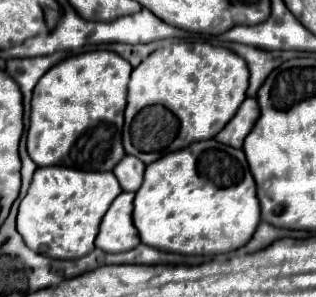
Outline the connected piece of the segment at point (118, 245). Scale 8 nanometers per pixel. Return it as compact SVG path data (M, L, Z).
M120 193L112 201L100 223L100 233L96 237L98 249L106 253L124 253L140 243L138 231L132 223L132 201L134 193Z

